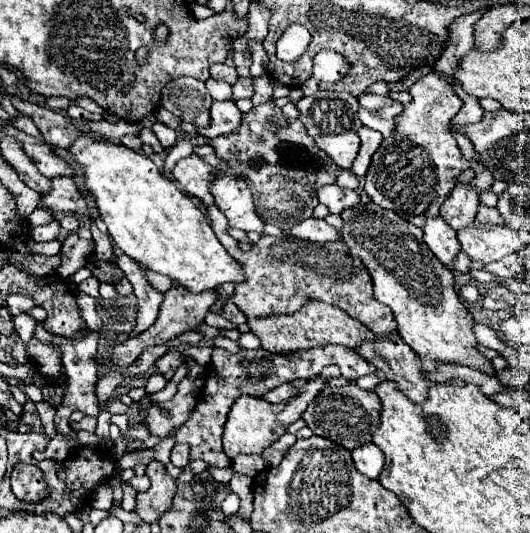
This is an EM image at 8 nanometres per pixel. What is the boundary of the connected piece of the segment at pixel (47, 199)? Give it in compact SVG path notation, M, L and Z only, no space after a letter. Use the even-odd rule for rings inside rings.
M53 177L51 189L41 195L41 207L51 211L53 215L73 213L73 215L89 215L87 205L77 191L71 177Z

